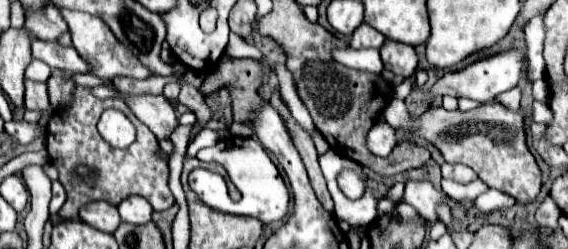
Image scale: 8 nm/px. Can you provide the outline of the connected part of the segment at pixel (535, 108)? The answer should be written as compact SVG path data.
M538 101L532 103L532 119L536 123L550 123L548 121L550 117L552 117L552 111L550 111L550 107L546 103L538 103Z

